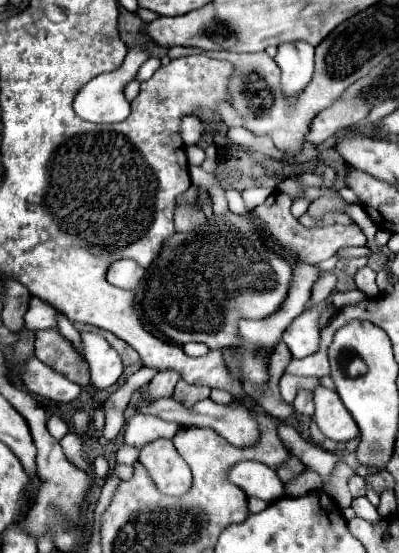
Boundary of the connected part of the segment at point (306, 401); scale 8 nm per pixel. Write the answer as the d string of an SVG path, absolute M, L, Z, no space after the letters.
M299 388L297 398L295 398L293 404L297 406L295 410L299 410L299 414L311 416L313 410L315 410L315 404L313 404L313 392L311 392L311 390L305 390L305 388Z

